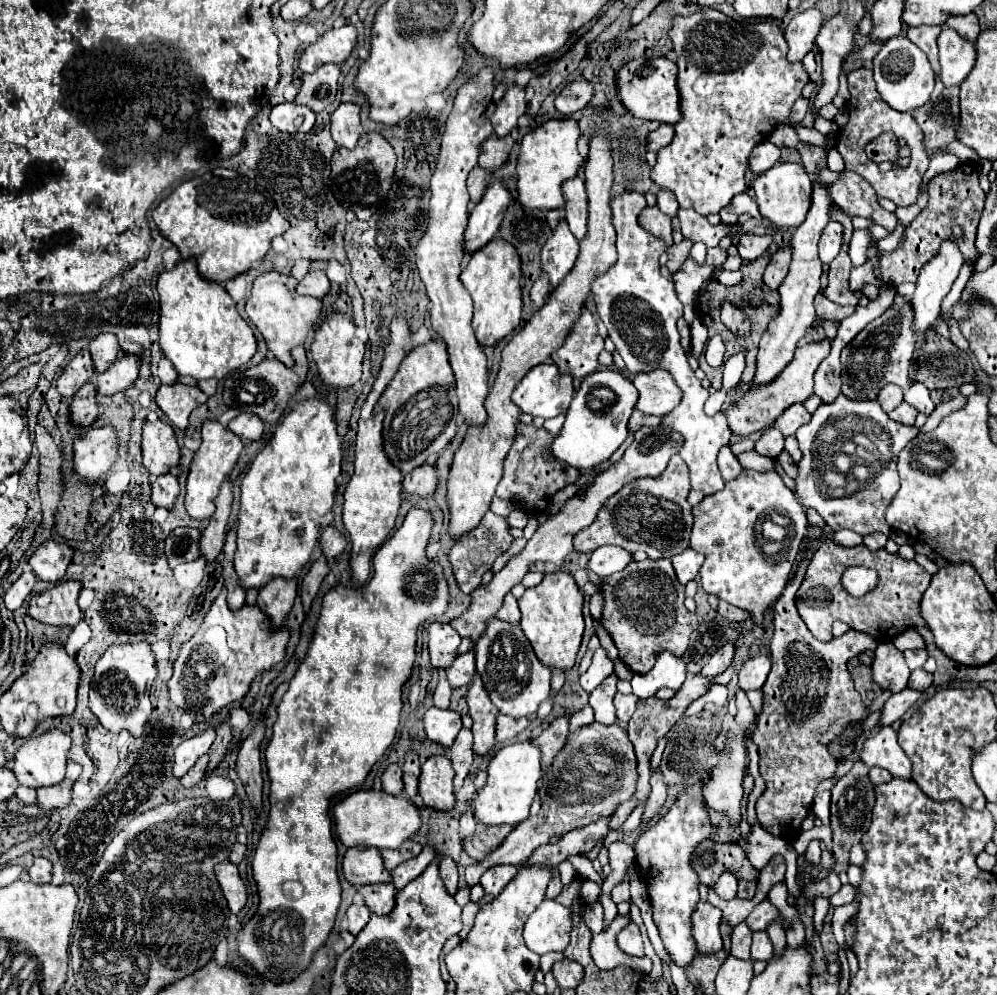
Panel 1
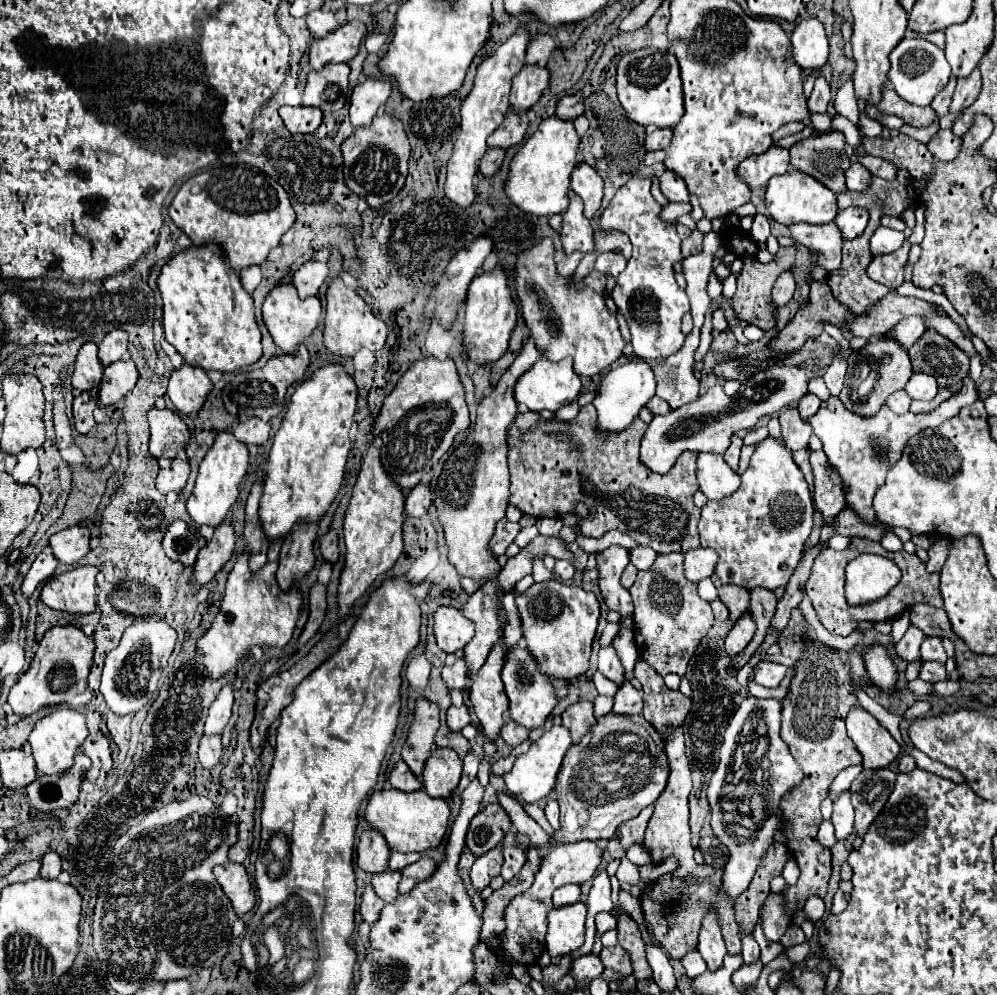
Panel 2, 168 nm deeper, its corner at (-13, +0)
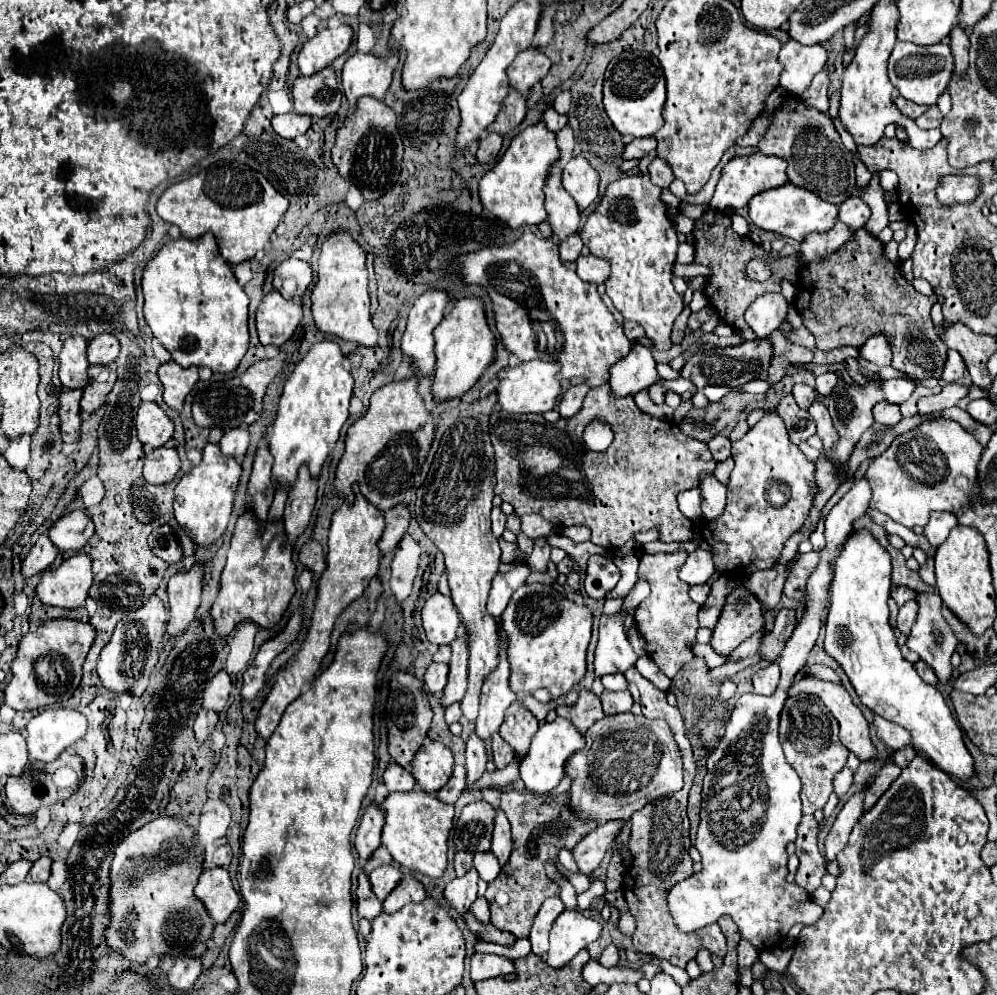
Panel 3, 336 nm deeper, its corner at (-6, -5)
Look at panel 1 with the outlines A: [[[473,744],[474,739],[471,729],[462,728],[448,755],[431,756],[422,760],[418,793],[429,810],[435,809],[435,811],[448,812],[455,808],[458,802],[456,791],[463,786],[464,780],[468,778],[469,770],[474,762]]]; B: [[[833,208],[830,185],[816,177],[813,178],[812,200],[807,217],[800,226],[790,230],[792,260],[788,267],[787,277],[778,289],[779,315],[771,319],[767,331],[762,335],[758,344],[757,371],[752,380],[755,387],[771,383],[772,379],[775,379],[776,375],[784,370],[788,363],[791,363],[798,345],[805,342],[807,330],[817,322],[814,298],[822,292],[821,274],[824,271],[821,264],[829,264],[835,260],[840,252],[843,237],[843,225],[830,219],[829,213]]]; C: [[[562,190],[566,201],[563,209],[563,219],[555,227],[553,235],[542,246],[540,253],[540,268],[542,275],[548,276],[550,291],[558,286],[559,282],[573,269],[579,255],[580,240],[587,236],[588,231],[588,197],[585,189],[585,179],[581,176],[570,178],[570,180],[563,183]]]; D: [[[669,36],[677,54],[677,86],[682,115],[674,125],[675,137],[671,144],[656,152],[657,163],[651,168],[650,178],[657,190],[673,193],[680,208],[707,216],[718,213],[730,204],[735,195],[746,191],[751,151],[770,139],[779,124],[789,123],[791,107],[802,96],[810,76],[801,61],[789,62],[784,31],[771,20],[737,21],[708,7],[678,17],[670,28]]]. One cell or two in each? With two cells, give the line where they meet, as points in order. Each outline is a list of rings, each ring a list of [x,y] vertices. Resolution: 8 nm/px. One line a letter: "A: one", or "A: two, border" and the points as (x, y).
A: two, border (448, 754), (453, 771), (452, 783), (455, 791)
B: two, border (830, 219), (820, 233), (817, 242), (817, 255), (821, 263)
C: two, border (564, 218), (570, 232), (579, 241)
D: one

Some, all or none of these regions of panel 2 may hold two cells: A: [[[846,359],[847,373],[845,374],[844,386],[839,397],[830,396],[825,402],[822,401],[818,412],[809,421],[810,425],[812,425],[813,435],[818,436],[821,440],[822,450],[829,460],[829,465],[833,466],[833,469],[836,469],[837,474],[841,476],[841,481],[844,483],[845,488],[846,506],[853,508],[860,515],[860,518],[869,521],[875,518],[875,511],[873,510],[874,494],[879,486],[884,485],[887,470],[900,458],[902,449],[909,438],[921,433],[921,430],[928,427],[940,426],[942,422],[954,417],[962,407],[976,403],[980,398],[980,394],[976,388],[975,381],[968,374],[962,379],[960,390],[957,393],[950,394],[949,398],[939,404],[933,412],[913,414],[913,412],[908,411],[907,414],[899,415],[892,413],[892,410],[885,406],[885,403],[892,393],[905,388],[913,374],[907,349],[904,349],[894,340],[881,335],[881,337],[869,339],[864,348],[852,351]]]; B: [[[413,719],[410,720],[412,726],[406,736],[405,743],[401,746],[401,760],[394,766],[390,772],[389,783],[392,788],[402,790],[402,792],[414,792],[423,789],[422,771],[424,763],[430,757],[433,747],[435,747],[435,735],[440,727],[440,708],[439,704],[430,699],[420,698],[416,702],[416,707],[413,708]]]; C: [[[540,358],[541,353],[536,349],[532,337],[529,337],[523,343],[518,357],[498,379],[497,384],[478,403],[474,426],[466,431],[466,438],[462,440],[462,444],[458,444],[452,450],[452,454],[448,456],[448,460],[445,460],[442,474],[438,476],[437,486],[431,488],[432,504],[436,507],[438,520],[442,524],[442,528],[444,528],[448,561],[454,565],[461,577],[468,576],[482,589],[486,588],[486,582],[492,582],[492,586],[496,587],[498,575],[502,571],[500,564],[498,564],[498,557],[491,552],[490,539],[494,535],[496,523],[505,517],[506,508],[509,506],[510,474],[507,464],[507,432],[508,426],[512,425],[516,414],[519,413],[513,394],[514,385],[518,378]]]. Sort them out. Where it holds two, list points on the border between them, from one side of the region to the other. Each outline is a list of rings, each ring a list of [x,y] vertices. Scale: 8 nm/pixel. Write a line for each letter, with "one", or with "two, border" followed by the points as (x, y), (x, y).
A: two, border (839, 397), (845, 407), (863, 417), (873, 416), (884, 406)
B: two, border (401, 758), (409, 769), (420, 779)
C: one

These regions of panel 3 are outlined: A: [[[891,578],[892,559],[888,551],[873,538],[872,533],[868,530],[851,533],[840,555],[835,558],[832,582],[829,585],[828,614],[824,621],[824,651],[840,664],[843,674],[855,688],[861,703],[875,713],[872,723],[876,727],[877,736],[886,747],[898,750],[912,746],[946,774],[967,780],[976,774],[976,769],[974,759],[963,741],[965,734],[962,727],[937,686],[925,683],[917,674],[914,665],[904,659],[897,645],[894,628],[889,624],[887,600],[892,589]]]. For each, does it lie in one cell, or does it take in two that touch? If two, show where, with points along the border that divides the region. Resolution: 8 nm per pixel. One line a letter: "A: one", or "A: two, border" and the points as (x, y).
A: two, border (875, 715), (878, 714), (882, 718), (892, 720), (904, 727), (911, 735), (912, 746)

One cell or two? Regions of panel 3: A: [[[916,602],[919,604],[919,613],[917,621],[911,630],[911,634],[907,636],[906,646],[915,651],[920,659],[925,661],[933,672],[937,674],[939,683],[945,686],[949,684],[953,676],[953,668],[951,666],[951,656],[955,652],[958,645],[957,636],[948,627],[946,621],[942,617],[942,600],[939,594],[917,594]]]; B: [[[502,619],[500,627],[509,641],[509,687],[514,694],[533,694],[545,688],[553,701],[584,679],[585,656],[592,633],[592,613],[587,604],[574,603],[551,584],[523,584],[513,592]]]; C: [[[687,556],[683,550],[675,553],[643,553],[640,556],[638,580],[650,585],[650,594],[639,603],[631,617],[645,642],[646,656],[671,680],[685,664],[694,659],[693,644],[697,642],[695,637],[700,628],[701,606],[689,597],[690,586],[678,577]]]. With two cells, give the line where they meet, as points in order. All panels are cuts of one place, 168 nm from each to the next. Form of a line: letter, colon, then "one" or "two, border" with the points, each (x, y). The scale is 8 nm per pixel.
A: one
B: one
C: one

